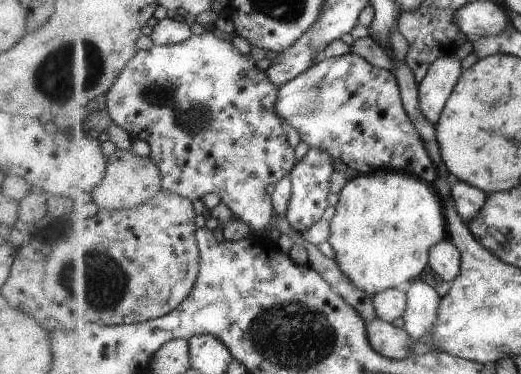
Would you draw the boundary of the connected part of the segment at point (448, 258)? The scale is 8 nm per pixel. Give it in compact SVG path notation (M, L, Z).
M450 237L430 249L429 265L444 281L454 281L461 273L461 252Z

